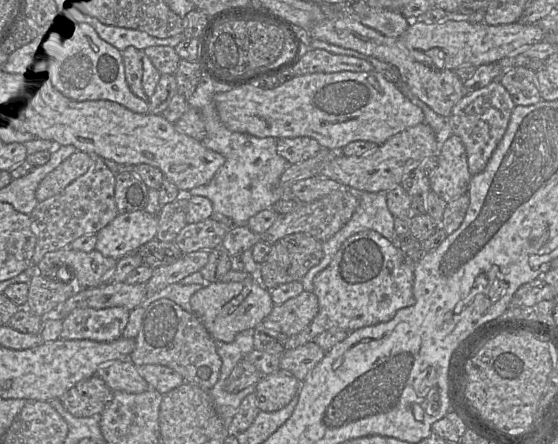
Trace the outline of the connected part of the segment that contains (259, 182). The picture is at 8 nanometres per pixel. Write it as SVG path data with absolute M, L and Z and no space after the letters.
M202 71L195 91L187 99L188 107L199 112L205 125L205 137L201 144L205 148L221 154L225 158L225 162L208 184L179 192L179 198L188 200L193 196L205 197L212 203L213 213L226 216L235 225L245 225L250 217L262 210L271 209L280 200L295 201L296 206L301 202L294 198L289 187L284 187L280 183L281 175L290 164L278 155L276 151L277 139L273 137L257 138L233 132L219 120L214 95L230 89L231 87L212 80Z

